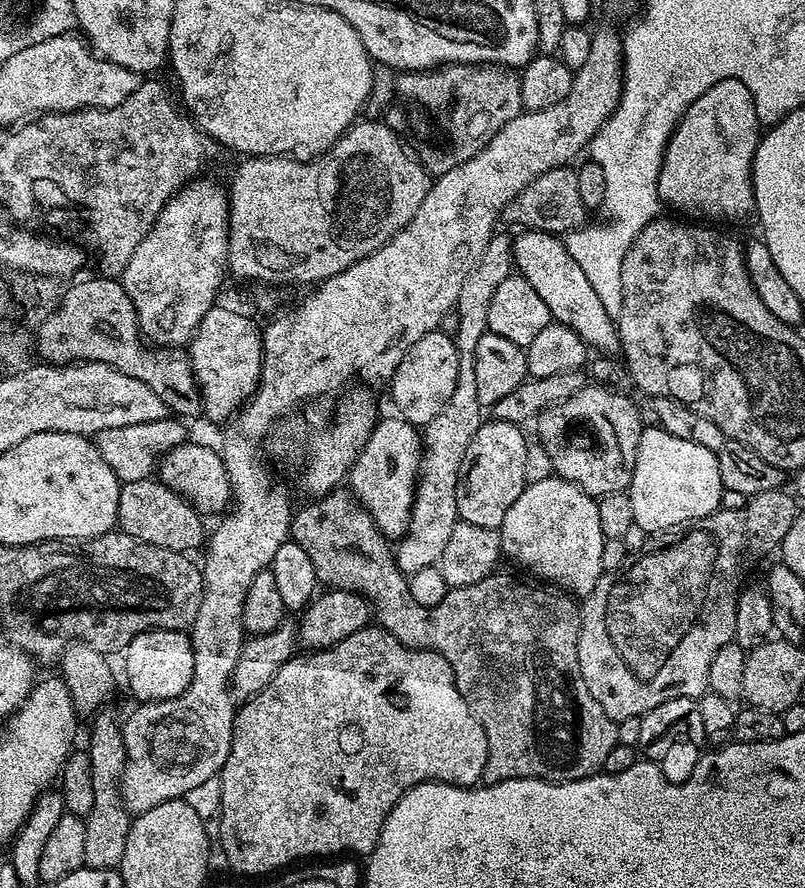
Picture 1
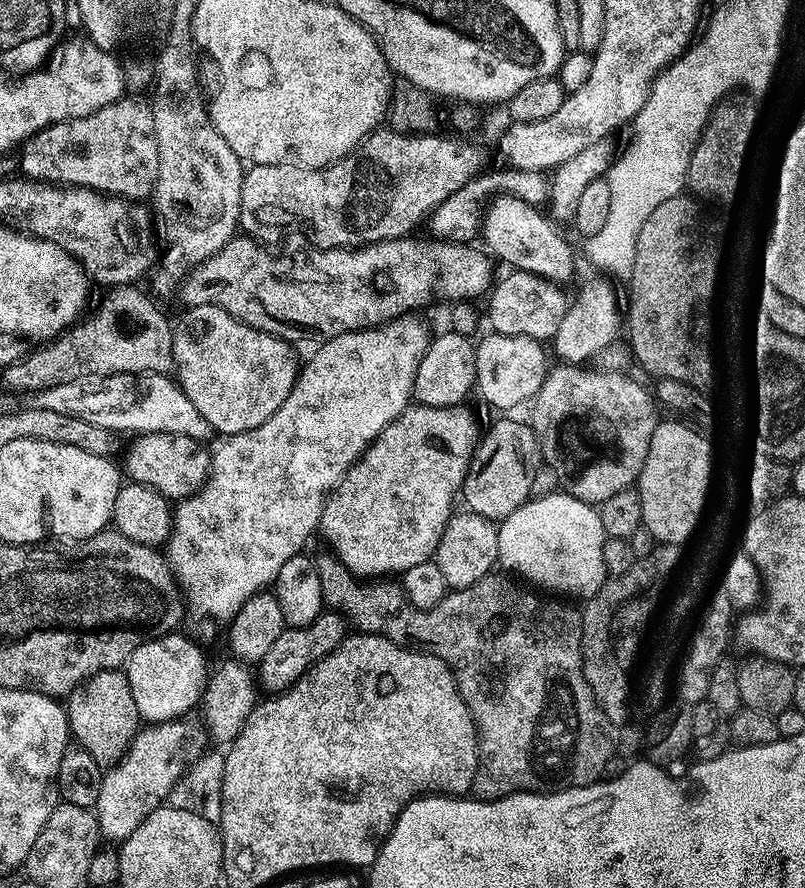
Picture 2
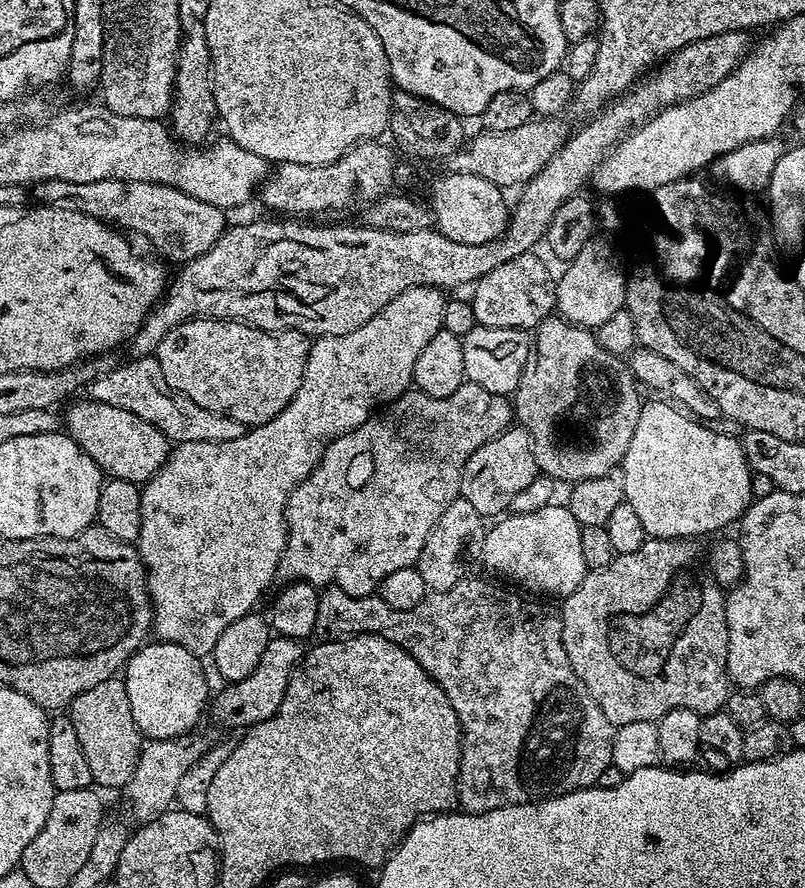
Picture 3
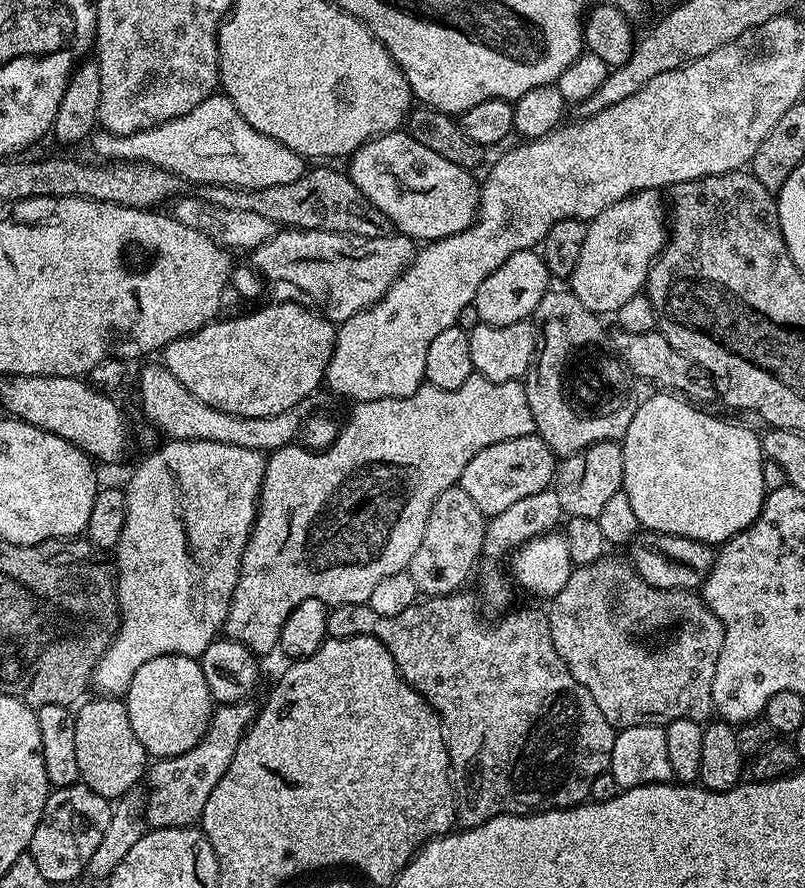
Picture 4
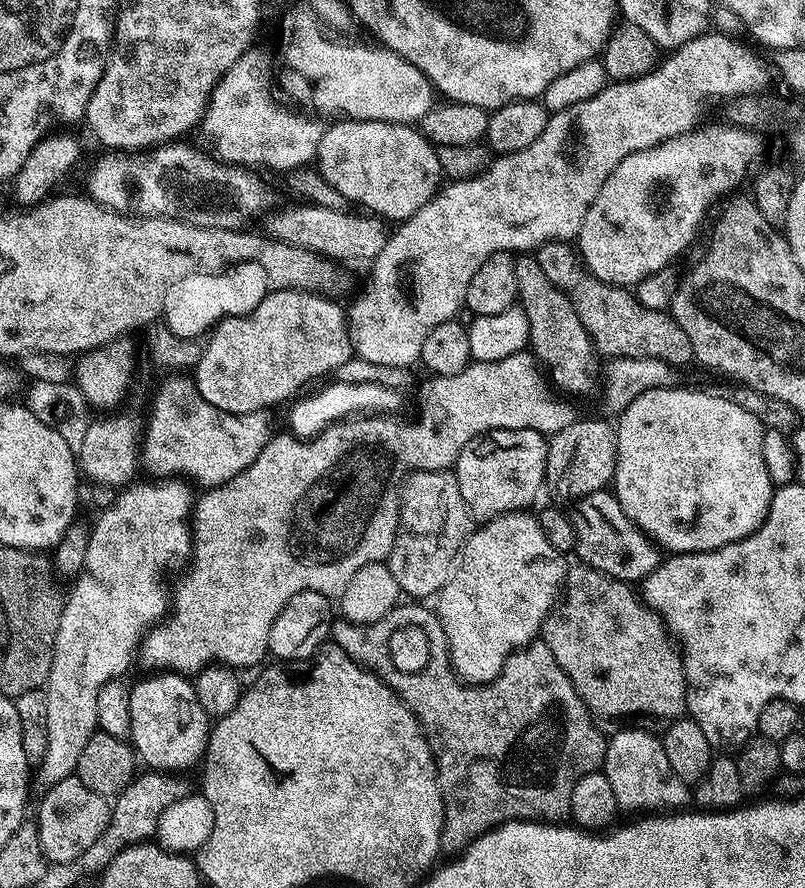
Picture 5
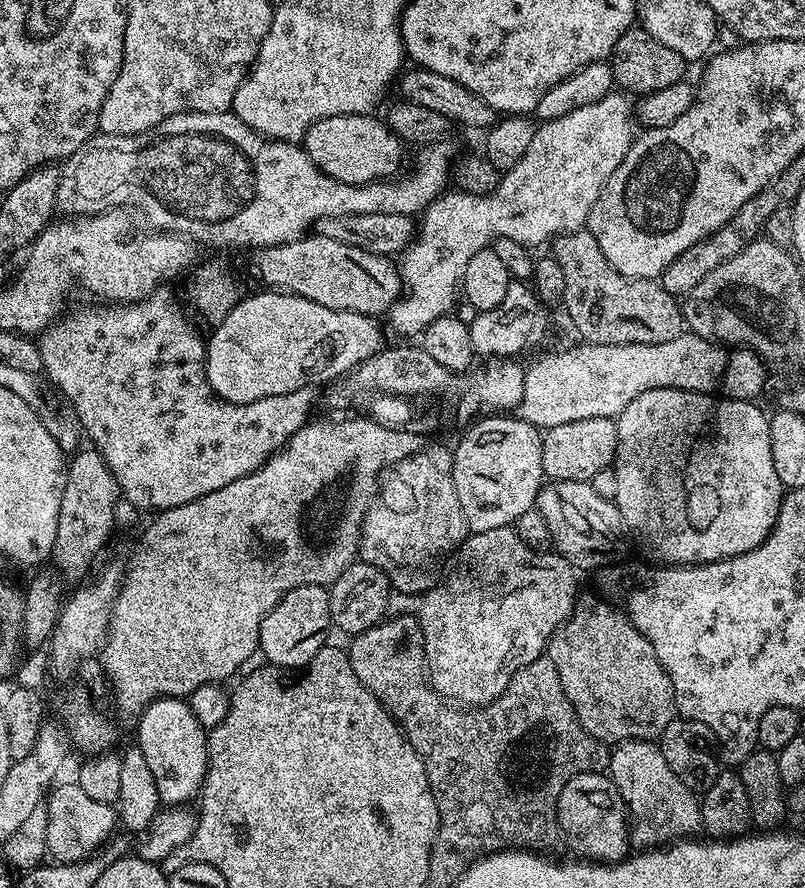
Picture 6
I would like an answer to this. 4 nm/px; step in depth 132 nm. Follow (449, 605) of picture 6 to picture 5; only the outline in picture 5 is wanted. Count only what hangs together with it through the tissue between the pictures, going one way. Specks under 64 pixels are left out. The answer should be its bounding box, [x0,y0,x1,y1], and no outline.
[438,510,566,684]

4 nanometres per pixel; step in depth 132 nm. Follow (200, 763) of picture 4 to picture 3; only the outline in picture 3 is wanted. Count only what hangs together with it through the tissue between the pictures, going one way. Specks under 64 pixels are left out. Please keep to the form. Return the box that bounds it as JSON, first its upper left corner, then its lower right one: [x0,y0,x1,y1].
[210,635,306,730]

